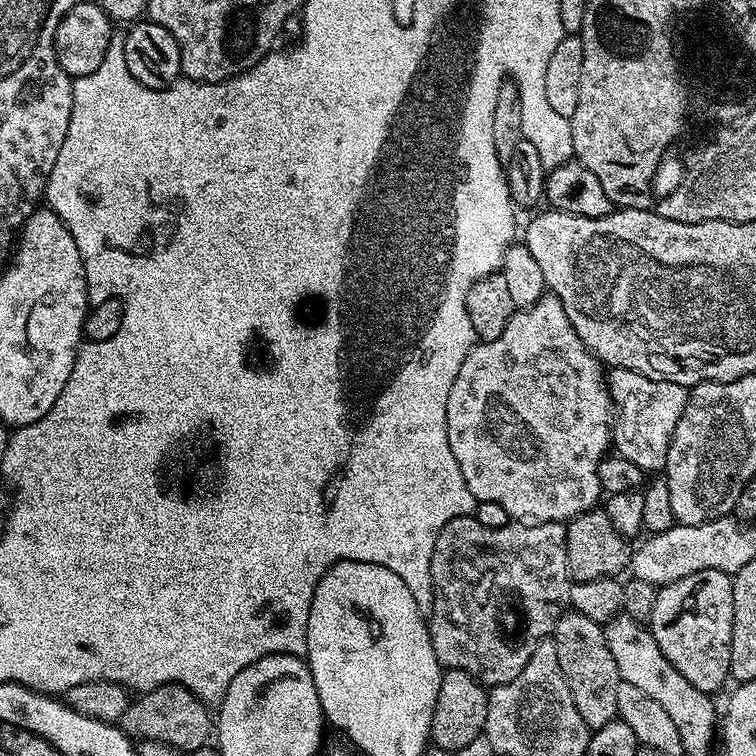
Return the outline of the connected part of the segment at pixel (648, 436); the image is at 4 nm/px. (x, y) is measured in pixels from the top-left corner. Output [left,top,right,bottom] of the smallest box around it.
[607,368,689,474]

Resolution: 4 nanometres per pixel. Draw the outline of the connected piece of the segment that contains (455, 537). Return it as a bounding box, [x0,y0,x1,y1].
[427,515,574,686]

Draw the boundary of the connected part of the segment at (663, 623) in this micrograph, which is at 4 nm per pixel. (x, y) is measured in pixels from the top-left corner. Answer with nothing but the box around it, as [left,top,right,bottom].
[650,570,734,694]

